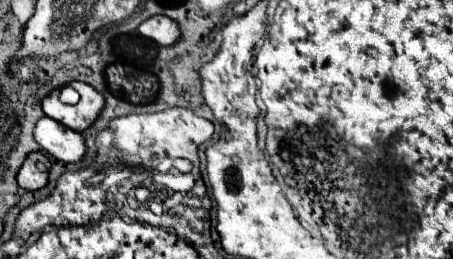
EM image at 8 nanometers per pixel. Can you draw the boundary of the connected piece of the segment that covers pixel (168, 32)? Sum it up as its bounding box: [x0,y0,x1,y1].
[137,16,179,46]

